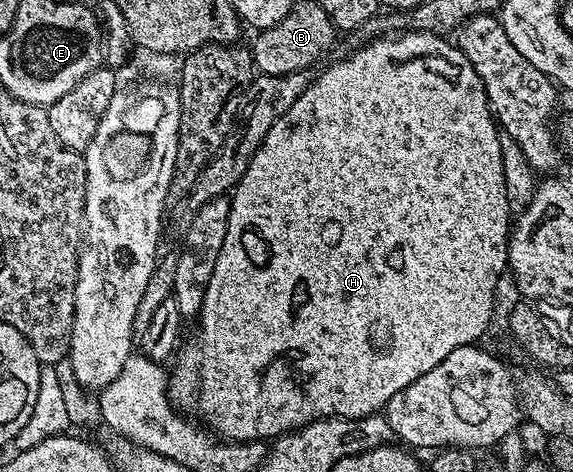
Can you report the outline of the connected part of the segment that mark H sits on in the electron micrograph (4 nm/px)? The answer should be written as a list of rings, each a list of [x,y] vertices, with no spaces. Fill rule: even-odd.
[[[407,31],[394,33],[389,37],[371,39],[357,51],[351,51],[342,58],[346,59],[332,64],[327,71],[319,70],[315,74],[314,80],[308,85],[308,89],[304,89],[302,96],[294,102],[292,109],[288,109],[288,113],[284,113],[284,117],[280,117],[280,121],[276,121],[276,125],[272,125],[272,129],[268,129],[264,141],[250,159],[248,169],[244,169],[244,177],[240,177],[240,181],[234,186],[233,192],[229,196],[228,233],[224,233],[224,246],[220,249],[220,257],[216,257],[216,269],[212,272],[212,281],[208,281],[204,293],[204,305],[196,317],[198,328],[195,329],[194,336],[190,340],[187,338],[181,344],[180,350],[173,360],[173,363],[175,362],[174,371],[172,367],[168,375],[168,394],[171,403],[183,412],[195,411],[207,423],[205,426],[215,436],[226,441],[235,443],[273,441],[279,435],[287,435],[290,431],[306,427],[318,419],[335,417],[363,419],[369,415],[377,415],[385,408],[388,401],[392,401],[392,397],[396,397],[396,393],[408,389],[408,385],[412,385],[412,381],[416,381],[416,377],[424,377],[424,373],[428,373],[428,369],[436,369],[436,365],[440,365],[440,361],[444,361],[444,357],[448,357],[448,353],[452,353],[452,349],[477,344],[478,338],[489,329],[490,322],[494,319],[494,294],[498,291],[498,282],[501,281],[502,274],[504,276],[507,274],[510,261],[512,214],[505,196],[504,158],[501,156],[503,136],[500,134],[494,113],[490,110],[490,102],[486,96],[484,85],[480,81],[476,69],[472,69],[472,61],[468,61],[468,57],[464,57],[462,50],[449,38],[429,35],[426,31]]]

